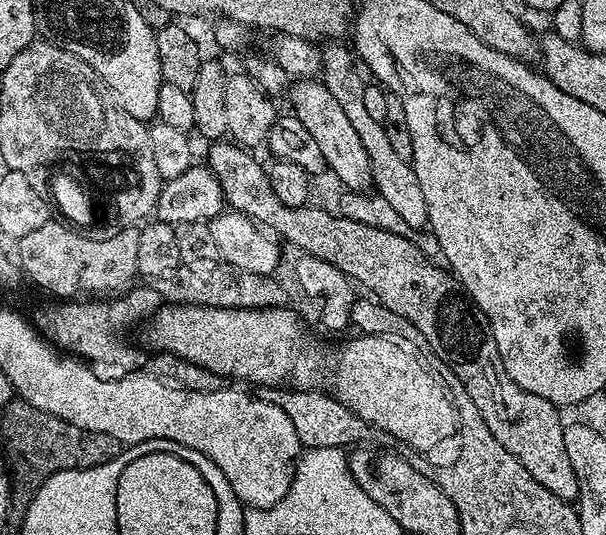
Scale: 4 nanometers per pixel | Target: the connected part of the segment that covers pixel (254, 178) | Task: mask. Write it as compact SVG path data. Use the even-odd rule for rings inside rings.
M215 142L208 148L211 149L207 152L207 160L205 160L206 167L210 168L211 173L221 182L224 201L226 201L234 211L254 220L257 225L262 226L268 233L274 234L280 241L285 242L285 240L288 240L293 247L300 248L300 253L316 256L319 260L324 260L333 266L337 266L337 270L341 270L346 276L353 278L354 283L358 285L360 289L362 289L361 287L368 288L368 290L372 292L368 293L370 293L378 303L385 305L389 310L393 310L393 314L401 314L401 318L408 320L409 323L423 335L427 343L427 348L430 349L430 351L435 351L436 357L434 359L440 364L449 366L449 370L453 370L453 374L457 374L461 386L465 386L465 394L469 394L469 398L473 398L473 406L477 406L481 418L485 418L485 426L489 426L489 431L497 438L497 442L500 443L501 446L505 446L505 450L509 450L509 454L513 454L513 456L525 466L525 470L528 470L529 474L532 474L533 478L536 478L537 482L549 490L550 493L556 494L557 497L564 500L564 502L573 502L578 499L579 487L577 486L577 476L573 471L573 466L570 465L569 454L565 451L565 434L563 433L565 420L559 417L560 409L553 402L541 398L541 394L533 394L529 390L517 386L517 382L513 382L513 378L509 378L509 370L505 370L505 362L501 362L501 354L497 350L497 342L491 333L487 315L479 309L477 302L473 302L473 298L463 289L463 283L461 283L454 274L435 266L434 262L415 245L414 239L412 239L410 235L402 236L401 234L390 233L388 230L374 229L373 226L367 226L363 222L353 221L350 218L336 214L334 211L330 210L330 212L326 212L323 208L311 208L312 206L294 208L293 206L285 206L285 202L281 202L281 198L277 198L277 194L273 194L273 186L271 185L268 169L266 167L262 168L262 166L251 157L254 155L252 155L248 149L234 142Z

